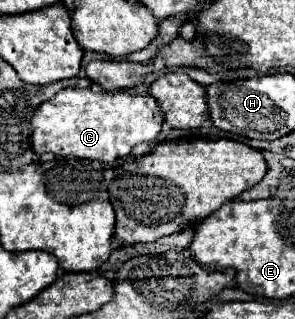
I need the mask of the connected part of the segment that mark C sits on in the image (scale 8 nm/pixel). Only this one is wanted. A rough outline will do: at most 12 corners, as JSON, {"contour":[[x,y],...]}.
{"contour":[[65,88],[31,118],[37,154],[125,158],[161,132],[153,96]]}

